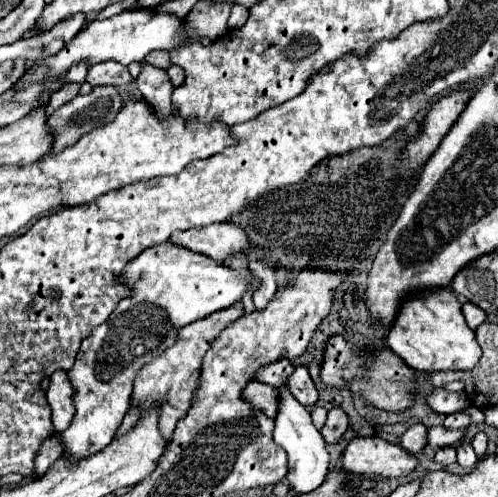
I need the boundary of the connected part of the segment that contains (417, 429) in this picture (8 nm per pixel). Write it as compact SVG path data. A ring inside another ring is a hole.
M412 425L404 435L402 435L402 447L416 453L422 447L426 447L426 427L424 425Z

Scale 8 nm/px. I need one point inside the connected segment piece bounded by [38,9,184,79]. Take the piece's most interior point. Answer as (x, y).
(130, 36)

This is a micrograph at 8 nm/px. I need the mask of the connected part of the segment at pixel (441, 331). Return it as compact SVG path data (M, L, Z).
M434 287L408 293L396 313L394 323L388 329L386 343L408 367L424 373L436 369L472 369L482 357L474 331L468 327L462 315L462 303L454 291L450 291L450 287Z

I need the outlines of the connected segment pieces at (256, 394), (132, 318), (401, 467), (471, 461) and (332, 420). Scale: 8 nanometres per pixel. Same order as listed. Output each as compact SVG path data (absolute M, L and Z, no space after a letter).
M250 381L244 391L242 397L246 403L250 403L252 407L260 409L264 415L268 415L270 419L274 419L276 411L278 411L278 401L276 401L276 391L270 385L262 385L258 381Z
M170 241L142 251L142 255L138 255L134 259L134 263L130 263L130 267L126 267L126 279L130 279L130 283L134 283L134 295L130 299L124 299L114 309L114 315L110 315L110 319L106 319L106 323L98 325L90 333L90 337L86 337L82 341L74 367L66 371L70 383L74 387L72 399L74 399L76 413L72 417L70 427L66 431L58 433L58 437L62 443L62 457L70 463L76 463L80 459L86 459L86 457L98 453L114 439L116 429L120 427L126 411L130 409L134 379L136 379L138 371L146 363L156 359L160 353L164 353L168 347L172 347L178 341L178 333L182 327L186 327L198 319L204 319L204 317L212 315L214 311L220 311L220 309L226 309L226 307L238 303L246 291L254 293L260 287L260 279L250 269L248 269L248 275L244 275L240 269L228 267L222 261L210 259L208 255L196 253L186 247L178 247Z
M354 437L342 453L342 469L352 475L400 477L416 467L418 459L382 437Z
M462 441L462 443L456 447L456 451L458 451L458 463L460 463L462 467L474 467L474 465L476 465L478 457L476 457L470 441Z
M332 407L328 411L328 419L326 419L326 425L322 427L322 437L328 441L328 443L336 443L344 431L348 429L350 421L348 421L348 415L344 413L342 407Z

